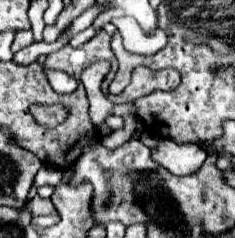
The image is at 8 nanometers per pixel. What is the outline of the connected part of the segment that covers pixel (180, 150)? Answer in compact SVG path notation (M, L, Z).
M159 140L151 150L151 158L177 176L197 172L207 158L207 152L199 144L175 144L171 140Z

